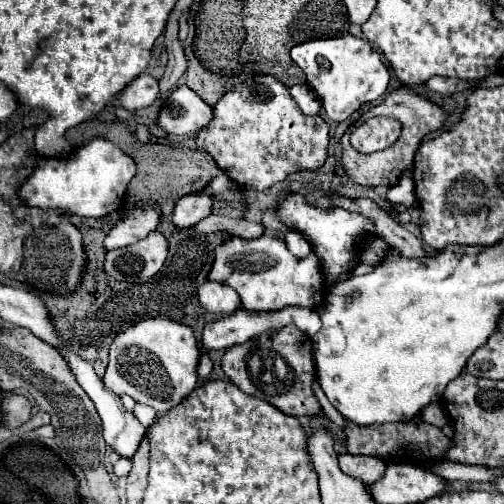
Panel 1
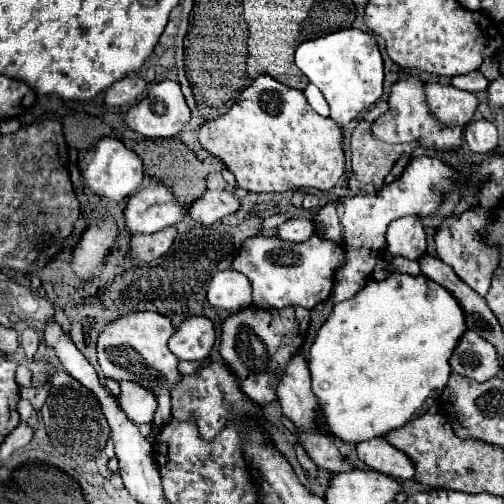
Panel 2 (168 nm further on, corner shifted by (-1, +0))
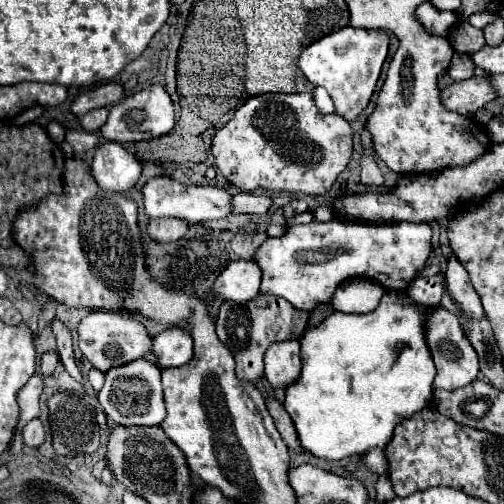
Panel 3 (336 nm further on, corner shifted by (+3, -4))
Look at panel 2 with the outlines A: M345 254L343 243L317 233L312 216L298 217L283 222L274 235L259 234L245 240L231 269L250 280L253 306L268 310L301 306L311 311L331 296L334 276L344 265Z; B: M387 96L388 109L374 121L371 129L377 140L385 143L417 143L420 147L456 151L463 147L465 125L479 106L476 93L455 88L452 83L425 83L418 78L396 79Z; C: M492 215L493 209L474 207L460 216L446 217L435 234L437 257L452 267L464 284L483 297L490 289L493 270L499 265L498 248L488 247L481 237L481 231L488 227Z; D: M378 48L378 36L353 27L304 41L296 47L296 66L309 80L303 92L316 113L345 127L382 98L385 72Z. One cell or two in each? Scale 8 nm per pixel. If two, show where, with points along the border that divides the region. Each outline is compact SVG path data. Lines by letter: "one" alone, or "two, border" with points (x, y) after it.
A: two, border (316, 233), (301, 241), (291, 241), (276, 235)
B: two, border (425, 83), (424, 92), (427, 105), (434, 115), (443, 124), (464, 125)
C: one
D: two, border (309, 83), (311, 82), (327, 101), (329, 116)

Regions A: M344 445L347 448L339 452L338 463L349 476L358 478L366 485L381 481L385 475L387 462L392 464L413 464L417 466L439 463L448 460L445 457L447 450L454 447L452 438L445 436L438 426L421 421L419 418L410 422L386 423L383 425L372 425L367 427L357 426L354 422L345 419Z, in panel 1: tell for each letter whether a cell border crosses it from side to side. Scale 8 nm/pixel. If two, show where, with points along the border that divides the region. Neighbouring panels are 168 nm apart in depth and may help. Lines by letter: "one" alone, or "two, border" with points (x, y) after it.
A: two, border (344, 451), (356, 455), (372, 455), (386, 462)

